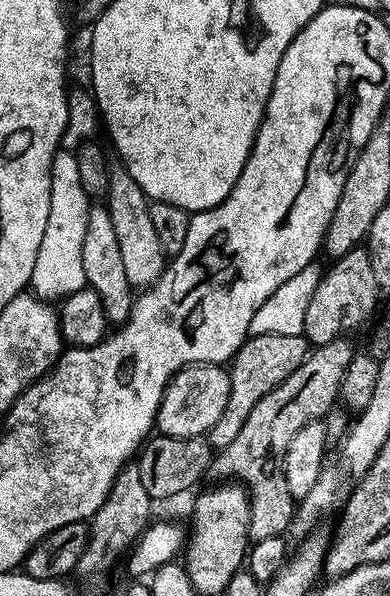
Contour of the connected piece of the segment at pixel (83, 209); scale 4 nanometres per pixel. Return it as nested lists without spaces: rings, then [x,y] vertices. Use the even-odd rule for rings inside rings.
[[[59,150],[51,162],[51,210],[47,214],[47,230],[43,230],[43,242],[39,242],[39,254],[35,254],[35,270],[31,288],[41,299],[50,302],[75,294],[86,287],[83,270],[83,233],[87,230],[87,214],[91,197],[79,182],[79,169],[72,151]]]

